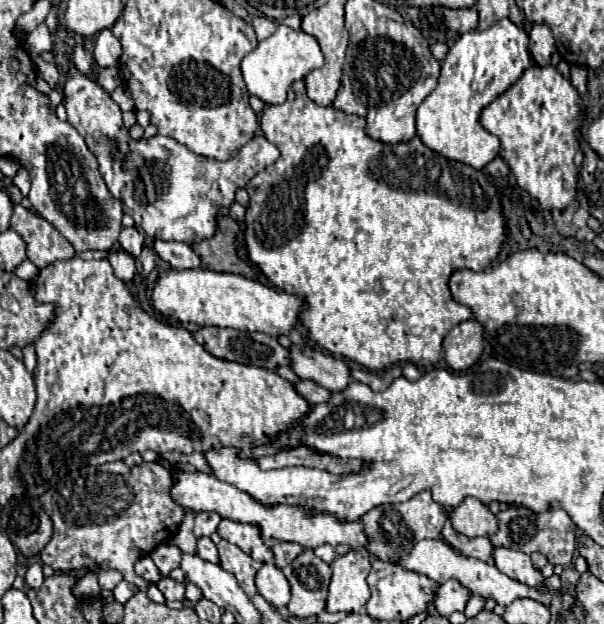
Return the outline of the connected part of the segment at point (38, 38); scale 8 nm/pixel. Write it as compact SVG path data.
M45 23L37 25L37 29L27 35L25 49L27 49L29 55L39 55L43 51L49 51L51 47L53 47L53 41L51 41L51 33L49 33Z

